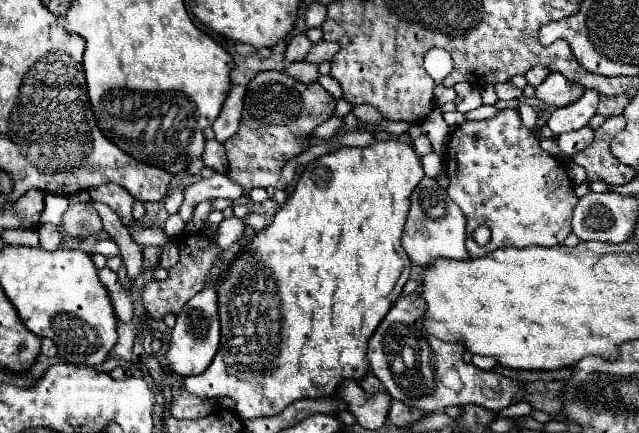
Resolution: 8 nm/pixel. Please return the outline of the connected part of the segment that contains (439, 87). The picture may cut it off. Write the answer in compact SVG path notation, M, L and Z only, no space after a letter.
M435 83L433 95L435 95L435 105L437 105L437 107L441 107L441 105L447 103L447 101L455 101L455 97L457 97L455 89L453 89L453 87L445 87L443 83Z

